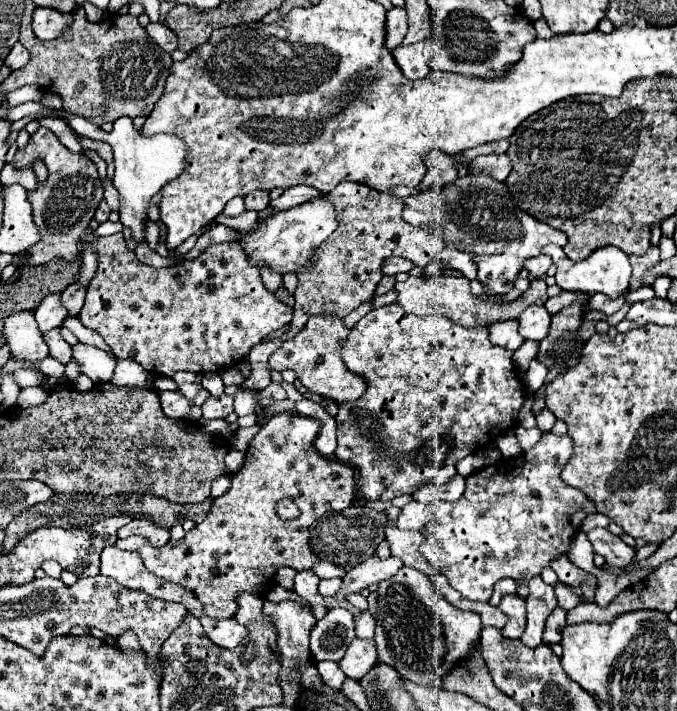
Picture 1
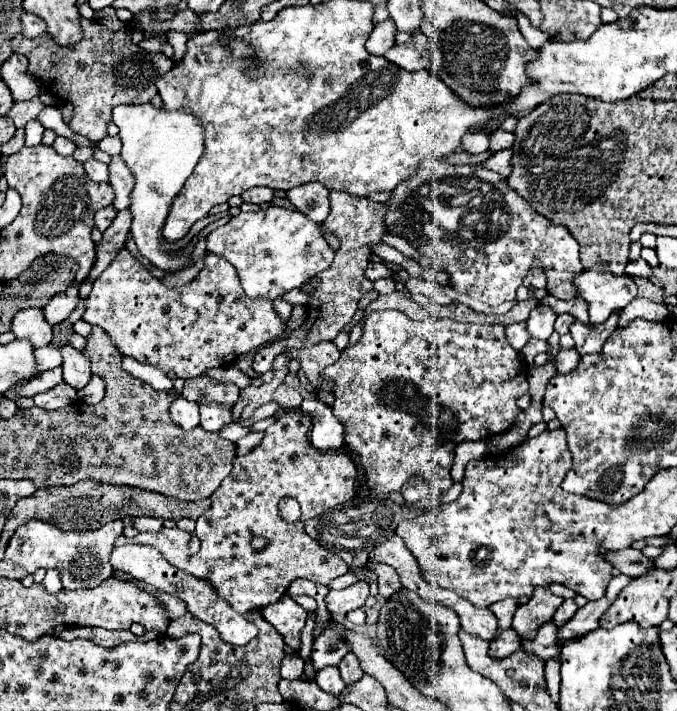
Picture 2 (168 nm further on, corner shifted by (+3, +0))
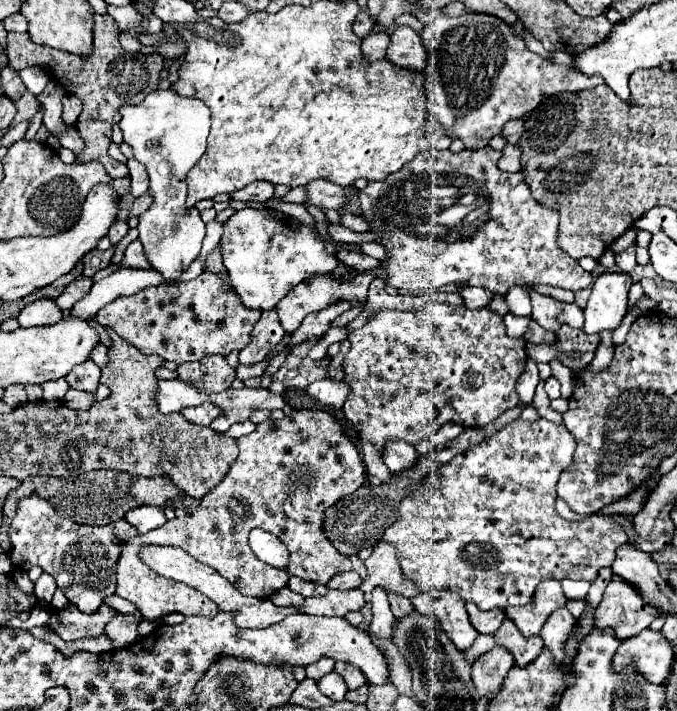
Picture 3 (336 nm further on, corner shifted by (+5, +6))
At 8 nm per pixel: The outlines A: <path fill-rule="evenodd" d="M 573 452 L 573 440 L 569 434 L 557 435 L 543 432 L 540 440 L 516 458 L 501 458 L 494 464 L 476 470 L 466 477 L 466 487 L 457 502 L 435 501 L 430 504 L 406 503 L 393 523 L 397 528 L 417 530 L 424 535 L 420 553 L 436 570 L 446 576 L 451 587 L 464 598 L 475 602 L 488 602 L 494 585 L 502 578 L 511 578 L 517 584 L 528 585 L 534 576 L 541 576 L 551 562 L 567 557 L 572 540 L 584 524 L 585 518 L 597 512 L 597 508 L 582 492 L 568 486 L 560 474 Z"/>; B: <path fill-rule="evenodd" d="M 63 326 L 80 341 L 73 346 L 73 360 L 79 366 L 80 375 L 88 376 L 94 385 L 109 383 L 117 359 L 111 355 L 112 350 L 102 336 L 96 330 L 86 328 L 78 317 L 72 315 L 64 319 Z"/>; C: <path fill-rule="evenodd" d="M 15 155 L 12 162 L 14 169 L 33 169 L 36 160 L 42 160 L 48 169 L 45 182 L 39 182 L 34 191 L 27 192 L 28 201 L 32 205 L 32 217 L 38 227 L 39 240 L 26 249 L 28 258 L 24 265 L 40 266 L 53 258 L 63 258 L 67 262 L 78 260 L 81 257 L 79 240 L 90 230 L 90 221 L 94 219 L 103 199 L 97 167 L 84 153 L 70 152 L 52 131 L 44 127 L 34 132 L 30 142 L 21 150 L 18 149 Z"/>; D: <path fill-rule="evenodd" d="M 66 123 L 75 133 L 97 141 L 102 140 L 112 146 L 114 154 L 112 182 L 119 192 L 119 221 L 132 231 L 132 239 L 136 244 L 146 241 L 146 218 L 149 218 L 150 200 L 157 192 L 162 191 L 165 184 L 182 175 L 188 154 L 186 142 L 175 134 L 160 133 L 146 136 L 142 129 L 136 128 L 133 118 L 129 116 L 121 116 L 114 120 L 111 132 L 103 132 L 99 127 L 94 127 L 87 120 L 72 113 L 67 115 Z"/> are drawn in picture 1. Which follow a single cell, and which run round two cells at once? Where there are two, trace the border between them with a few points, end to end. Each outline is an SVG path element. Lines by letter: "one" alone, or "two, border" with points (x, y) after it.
A: one
B: two, border (79, 342), (99, 347), (110, 354)
C: one
D: one

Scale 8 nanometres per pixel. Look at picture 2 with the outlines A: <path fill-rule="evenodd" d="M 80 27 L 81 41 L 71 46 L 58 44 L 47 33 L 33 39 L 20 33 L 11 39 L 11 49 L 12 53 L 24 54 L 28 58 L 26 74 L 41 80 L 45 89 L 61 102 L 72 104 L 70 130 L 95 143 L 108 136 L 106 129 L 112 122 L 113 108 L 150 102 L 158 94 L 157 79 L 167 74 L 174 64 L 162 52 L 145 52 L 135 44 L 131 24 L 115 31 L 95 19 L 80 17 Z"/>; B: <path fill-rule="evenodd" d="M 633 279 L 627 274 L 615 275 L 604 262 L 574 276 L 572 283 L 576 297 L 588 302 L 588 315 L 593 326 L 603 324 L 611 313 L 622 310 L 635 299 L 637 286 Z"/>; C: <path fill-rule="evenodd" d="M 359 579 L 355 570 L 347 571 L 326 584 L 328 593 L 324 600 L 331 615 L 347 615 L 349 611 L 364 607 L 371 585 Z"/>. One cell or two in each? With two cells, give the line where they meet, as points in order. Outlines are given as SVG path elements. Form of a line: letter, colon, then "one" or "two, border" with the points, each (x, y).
A: one
B: one
C: two, border (359, 580), (342, 589), (328, 590)

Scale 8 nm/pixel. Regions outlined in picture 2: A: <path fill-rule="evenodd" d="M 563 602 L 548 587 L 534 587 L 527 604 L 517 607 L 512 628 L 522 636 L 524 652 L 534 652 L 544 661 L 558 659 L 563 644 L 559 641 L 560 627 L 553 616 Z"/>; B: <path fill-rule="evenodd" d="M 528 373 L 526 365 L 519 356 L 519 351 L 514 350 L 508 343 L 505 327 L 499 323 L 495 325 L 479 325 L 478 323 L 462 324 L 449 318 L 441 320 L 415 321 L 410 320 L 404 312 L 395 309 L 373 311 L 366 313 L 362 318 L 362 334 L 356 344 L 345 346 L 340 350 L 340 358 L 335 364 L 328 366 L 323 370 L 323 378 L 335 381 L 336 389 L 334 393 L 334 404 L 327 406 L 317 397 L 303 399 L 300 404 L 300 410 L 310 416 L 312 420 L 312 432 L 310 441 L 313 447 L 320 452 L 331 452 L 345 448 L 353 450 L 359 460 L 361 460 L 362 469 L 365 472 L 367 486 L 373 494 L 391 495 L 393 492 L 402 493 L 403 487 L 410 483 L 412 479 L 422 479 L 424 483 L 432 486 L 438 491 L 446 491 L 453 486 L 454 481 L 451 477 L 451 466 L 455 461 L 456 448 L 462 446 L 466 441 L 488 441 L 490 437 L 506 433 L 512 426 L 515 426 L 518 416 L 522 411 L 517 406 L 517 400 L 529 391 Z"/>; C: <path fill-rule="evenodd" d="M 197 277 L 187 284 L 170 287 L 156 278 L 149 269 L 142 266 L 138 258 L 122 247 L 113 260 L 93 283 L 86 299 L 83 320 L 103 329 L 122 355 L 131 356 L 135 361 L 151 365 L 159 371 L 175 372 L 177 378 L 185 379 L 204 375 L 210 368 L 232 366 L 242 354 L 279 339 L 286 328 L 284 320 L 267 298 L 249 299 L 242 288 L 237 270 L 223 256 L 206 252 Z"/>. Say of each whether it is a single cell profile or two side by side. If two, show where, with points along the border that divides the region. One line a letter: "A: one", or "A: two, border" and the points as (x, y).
A: two, border (552, 619), (545, 621), (537, 629), (534, 638), (523, 639)
B: two, border (332, 407), (332, 413), (343, 427), (343, 447)
C: one

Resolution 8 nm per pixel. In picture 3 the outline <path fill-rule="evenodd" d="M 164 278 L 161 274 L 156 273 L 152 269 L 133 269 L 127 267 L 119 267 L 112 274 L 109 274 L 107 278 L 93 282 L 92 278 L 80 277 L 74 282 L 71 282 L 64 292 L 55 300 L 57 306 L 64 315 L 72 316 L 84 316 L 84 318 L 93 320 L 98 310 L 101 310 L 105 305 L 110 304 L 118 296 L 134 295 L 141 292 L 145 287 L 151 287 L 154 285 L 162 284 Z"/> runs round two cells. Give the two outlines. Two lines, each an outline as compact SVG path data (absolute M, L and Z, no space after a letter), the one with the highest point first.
M119 267L107 278L94 282L90 293L82 298L68 315L84 316L93 320L98 310L110 304L118 296L134 295L145 287L162 284L164 278L152 269L133 269Z
M80 277L65 288L64 292L55 300L64 315L68 315L69 311L76 306L76 303L90 293L93 284L92 278Z

